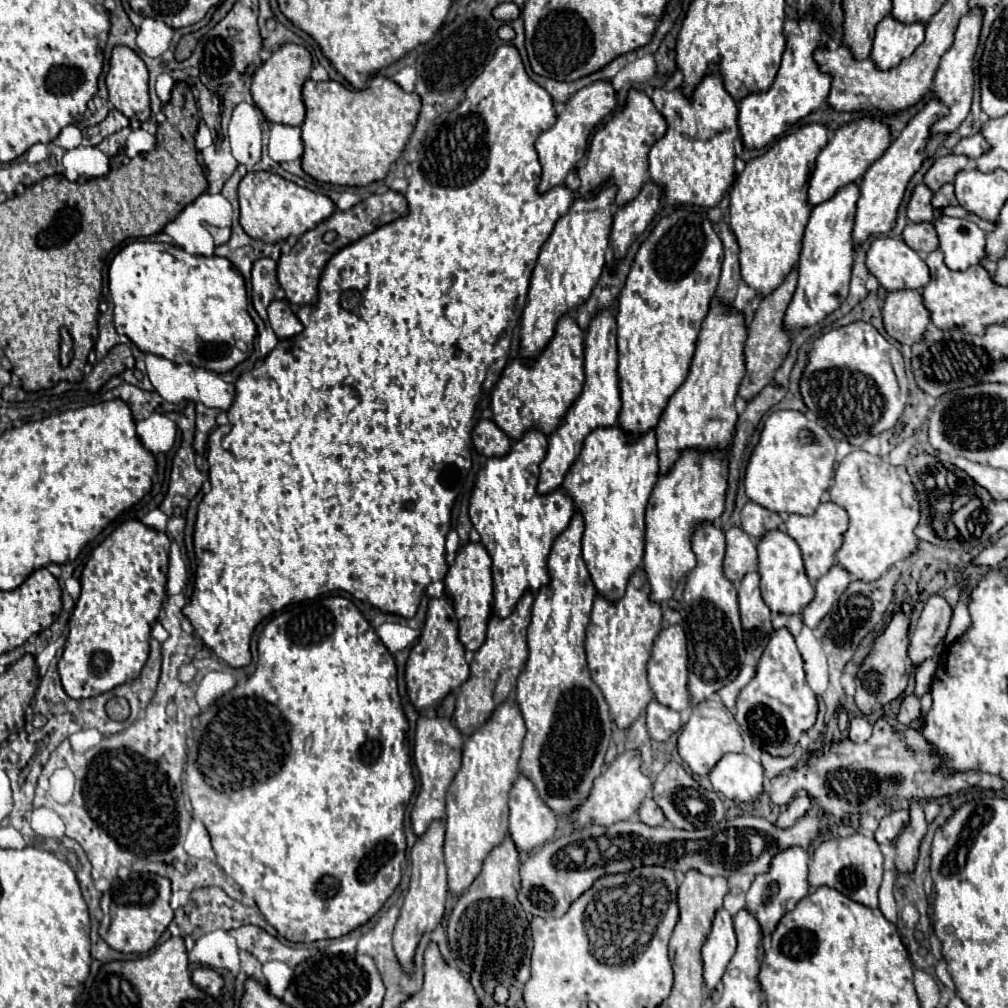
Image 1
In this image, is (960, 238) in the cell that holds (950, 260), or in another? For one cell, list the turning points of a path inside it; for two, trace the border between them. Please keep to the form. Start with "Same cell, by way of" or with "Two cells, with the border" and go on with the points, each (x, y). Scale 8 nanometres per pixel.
Same cell, by way of (954, 258)

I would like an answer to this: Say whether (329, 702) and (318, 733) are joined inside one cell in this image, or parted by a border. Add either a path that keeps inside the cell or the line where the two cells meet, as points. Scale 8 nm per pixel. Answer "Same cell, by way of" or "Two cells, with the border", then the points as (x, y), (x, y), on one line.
Same cell, by way of (319, 716)

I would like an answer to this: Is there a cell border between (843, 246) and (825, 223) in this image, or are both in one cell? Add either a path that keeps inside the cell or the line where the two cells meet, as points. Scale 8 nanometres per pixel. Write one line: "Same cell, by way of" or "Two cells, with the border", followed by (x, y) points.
Same cell, by way of (826, 240)

